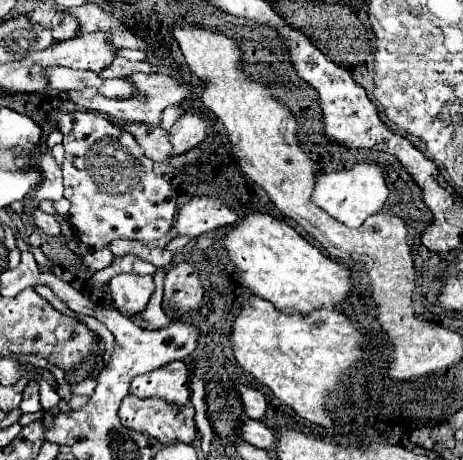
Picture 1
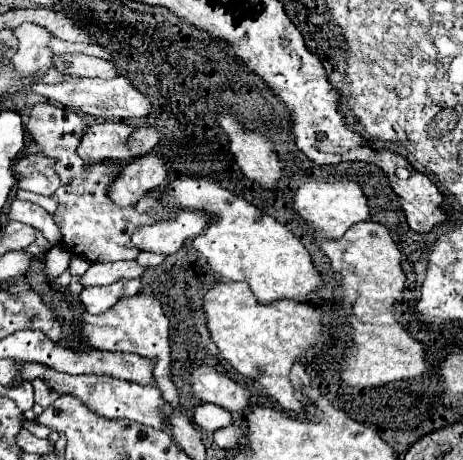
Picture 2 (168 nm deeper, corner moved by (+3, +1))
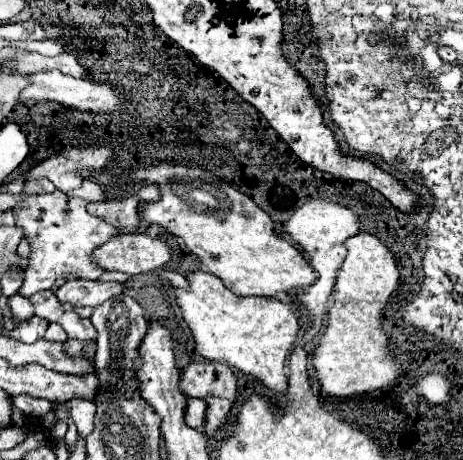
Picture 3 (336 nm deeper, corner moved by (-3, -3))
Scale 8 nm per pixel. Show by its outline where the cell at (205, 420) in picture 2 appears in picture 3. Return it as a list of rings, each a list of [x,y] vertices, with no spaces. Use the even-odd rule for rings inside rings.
[[[188,398],[188,408],[186,408],[186,424],[196,430],[204,430],[204,418],[206,418],[208,404],[206,400],[198,398]]]

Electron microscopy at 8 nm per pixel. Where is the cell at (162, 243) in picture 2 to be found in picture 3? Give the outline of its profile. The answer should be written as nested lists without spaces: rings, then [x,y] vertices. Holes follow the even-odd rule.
[[[134,232],[108,240],[96,250],[94,256],[104,270],[140,274],[162,268],[166,262],[170,262],[172,248],[162,236]]]

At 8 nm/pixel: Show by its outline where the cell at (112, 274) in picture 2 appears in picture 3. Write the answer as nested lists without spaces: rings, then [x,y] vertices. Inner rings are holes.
[[[70,280],[62,284],[56,292],[58,300],[70,302],[72,306],[98,306],[104,300],[122,294],[120,282],[102,282],[102,280]]]

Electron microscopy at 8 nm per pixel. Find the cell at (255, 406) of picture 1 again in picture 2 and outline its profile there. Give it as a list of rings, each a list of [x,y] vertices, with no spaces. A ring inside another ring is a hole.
[[[200,366],[190,374],[190,386],[192,394],[202,400],[216,404],[230,414],[242,412],[248,408],[248,390],[228,376],[220,374],[212,366]]]

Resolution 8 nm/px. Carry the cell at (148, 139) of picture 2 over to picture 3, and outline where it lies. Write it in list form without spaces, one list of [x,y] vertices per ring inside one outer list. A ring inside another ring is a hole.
[[[86,178],[82,182],[82,186],[76,190],[76,196],[84,198],[88,202],[96,202],[96,200],[106,200],[108,198],[108,190],[104,190],[104,186],[96,186],[96,182]]]

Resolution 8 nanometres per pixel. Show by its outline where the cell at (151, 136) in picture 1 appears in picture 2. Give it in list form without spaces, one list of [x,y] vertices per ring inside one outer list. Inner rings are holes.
[[[92,124],[86,128],[76,154],[84,160],[84,164],[92,164],[104,158],[130,158],[126,140],[134,128],[126,124]]]

